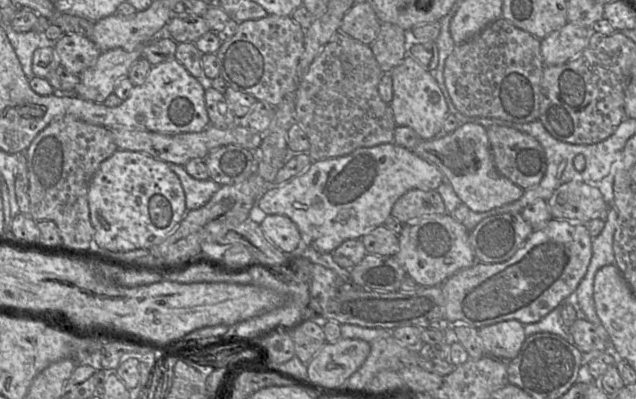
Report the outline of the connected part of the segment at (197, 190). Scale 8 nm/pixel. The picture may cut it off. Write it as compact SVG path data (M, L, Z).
M168 163L169 168L179 177L185 193L187 211L204 206L221 188L212 179L198 180L190 176L184 166Z

